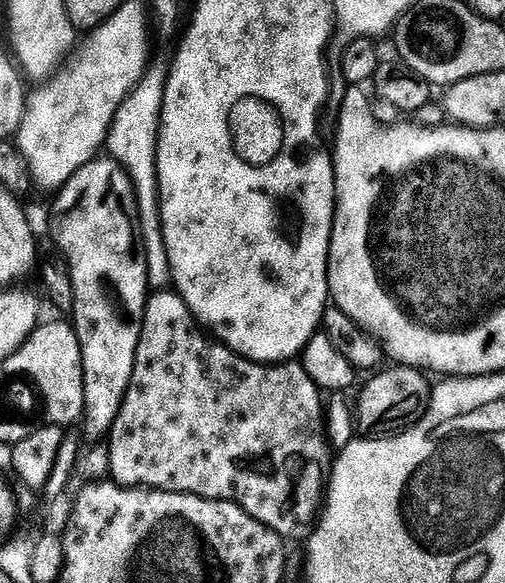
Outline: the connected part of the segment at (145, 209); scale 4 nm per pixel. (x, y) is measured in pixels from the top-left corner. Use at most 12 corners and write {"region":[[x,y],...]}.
{"region":[[138,84],[104,143],[138,197],[146,283],[172,284],[158,198],[166,85]]}

